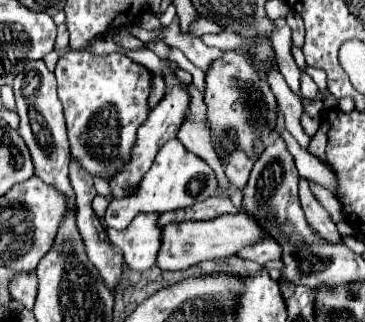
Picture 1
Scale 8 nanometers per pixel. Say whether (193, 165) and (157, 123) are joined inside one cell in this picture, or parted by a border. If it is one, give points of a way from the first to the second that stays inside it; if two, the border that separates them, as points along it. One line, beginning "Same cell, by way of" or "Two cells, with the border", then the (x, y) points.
Two cells, with the border (139, 185), (142, 177), (152, 166), (158, 151), (168, 141), (177, 138)

